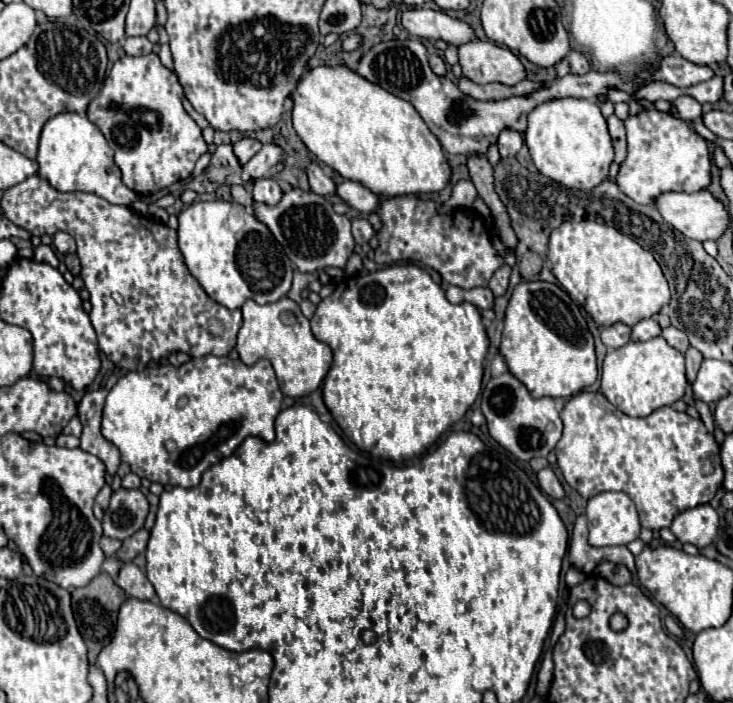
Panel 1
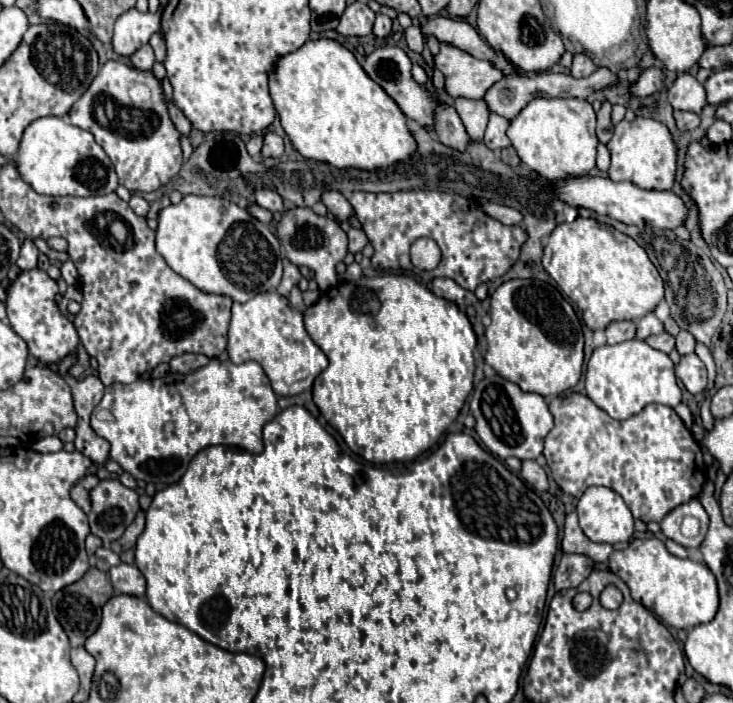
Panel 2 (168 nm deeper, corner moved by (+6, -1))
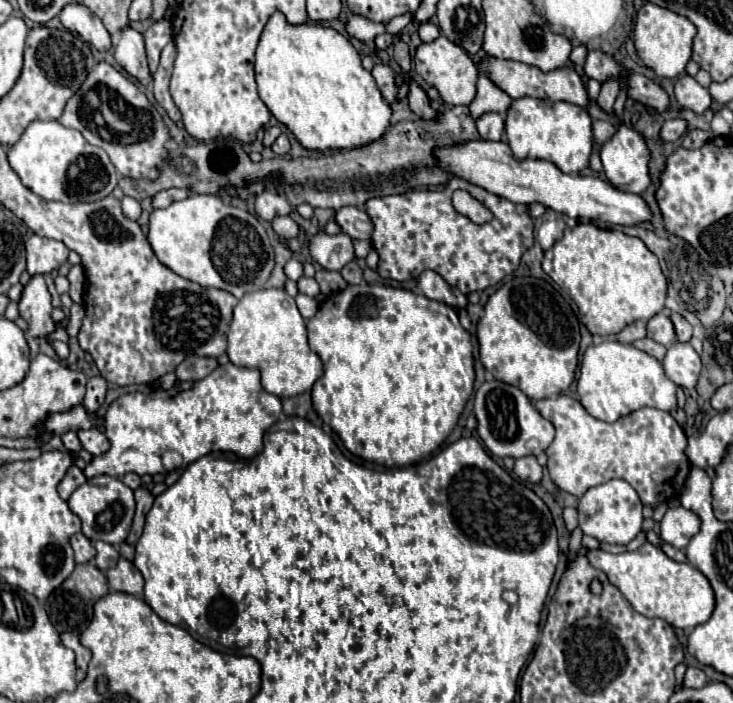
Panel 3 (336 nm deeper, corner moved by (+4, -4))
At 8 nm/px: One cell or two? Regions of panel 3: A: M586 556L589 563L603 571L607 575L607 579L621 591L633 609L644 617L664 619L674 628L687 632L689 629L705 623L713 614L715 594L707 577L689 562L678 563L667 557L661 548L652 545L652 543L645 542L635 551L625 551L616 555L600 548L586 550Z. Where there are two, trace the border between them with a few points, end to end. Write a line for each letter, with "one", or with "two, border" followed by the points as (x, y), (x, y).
A: one

